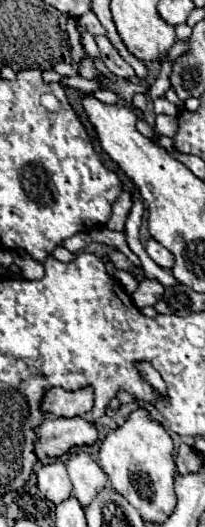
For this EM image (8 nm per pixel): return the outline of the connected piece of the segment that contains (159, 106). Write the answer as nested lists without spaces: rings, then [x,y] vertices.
[[[162,97],[154,101],[154,111],[158,114],[167,114],[177,116],[179,111],[175,105],[170,103],[166,98]]]

